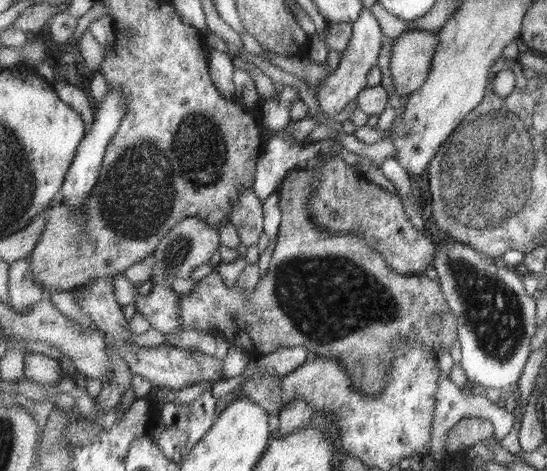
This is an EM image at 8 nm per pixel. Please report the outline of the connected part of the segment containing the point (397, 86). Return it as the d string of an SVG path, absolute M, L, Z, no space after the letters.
M416 28L407 29L403 35L392 39L389 68L394 83L393 95L408 98L425 85L439 41L437 32Z

